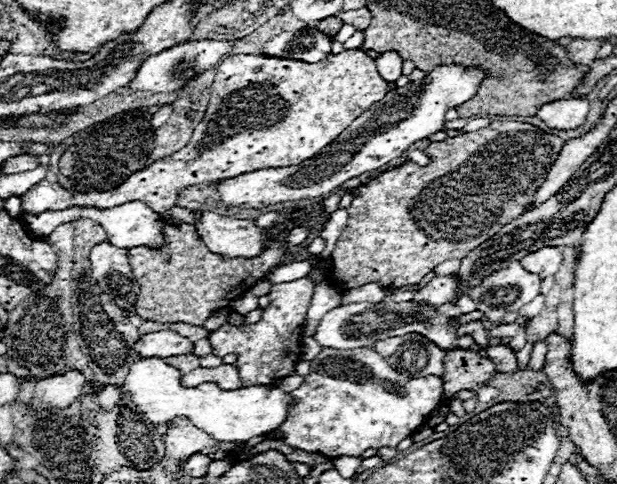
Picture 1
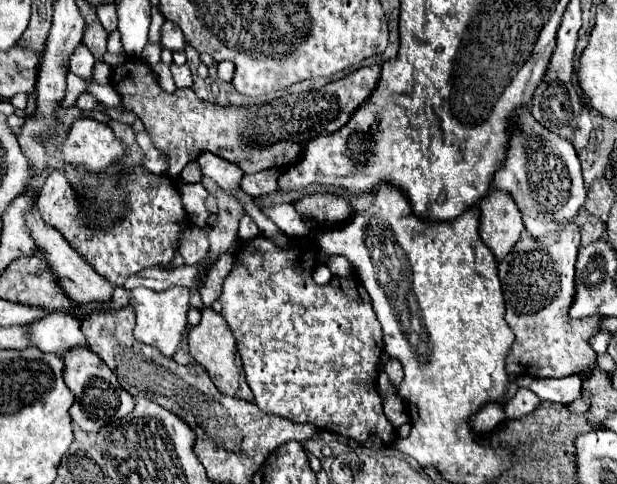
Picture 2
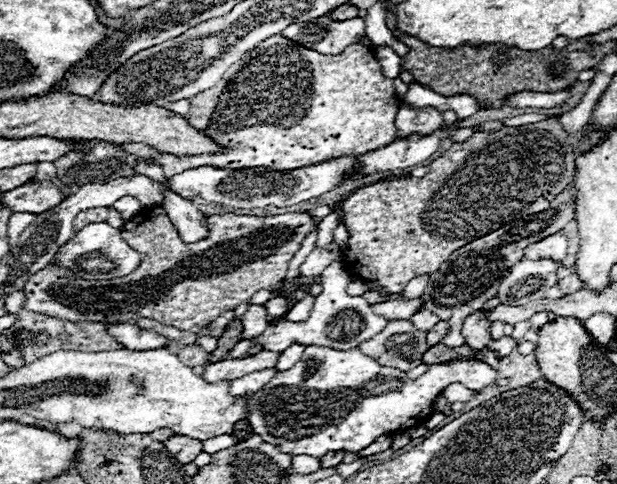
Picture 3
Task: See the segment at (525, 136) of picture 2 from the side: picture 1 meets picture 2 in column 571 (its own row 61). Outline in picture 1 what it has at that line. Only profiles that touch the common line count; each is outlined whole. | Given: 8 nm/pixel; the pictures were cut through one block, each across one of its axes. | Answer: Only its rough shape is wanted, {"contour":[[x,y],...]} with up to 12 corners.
{"contour":[[236,40],[180,42],[146,58],[128,88],[176,92]]}

